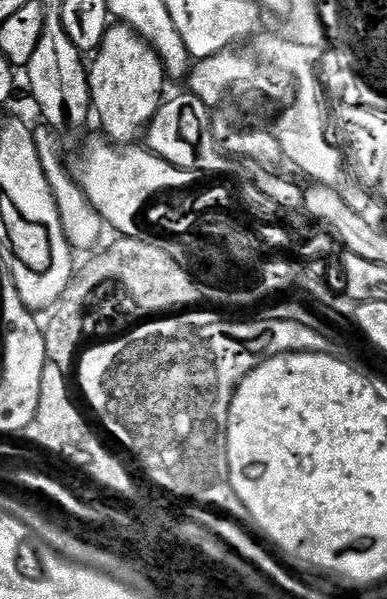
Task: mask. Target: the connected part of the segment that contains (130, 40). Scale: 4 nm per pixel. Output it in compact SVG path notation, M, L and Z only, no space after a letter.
M112 26L104 40L100 44L98 51L88 68L88 85L92 91L92 106L95 119L100 119L100 124L104 127L103 135L109 141L115 142L120 146L128 146L145 135L148 123L156 117L156 112L160 109L162 97L165 95L164 84L166 77L164 75L164 64L161 63L155 50L150 47L146 41L133 28L123 26Z

